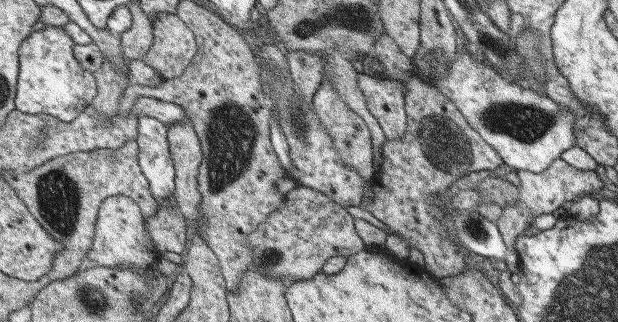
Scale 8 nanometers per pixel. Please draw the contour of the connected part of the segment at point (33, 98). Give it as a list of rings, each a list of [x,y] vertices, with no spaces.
[[[46,26],[33,32],[21,47],[17,109],[27,114],[50,114],[62,121],[78,119],[96,97],[96,79],[74,54],[77,43],[64,27]]]

